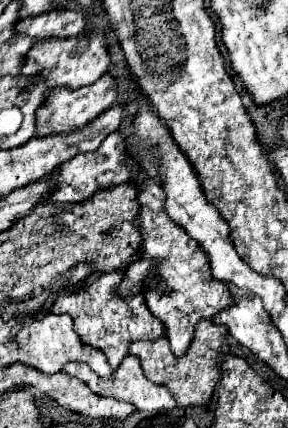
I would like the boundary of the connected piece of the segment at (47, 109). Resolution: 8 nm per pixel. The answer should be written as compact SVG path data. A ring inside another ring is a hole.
M103 75L93 85L81 87L75 91L69 91L63 87L53 89L51 95L41 103L41 107L35 113L35 117L37 117L35 137L55 137L55 135L65 135L75 129L81 129L89 121L93 121L97 115L101 115L105 109L109 109L111 103L115 101L115 97L117 97L117 85L115 85L113 77L109 77L109 75Z

